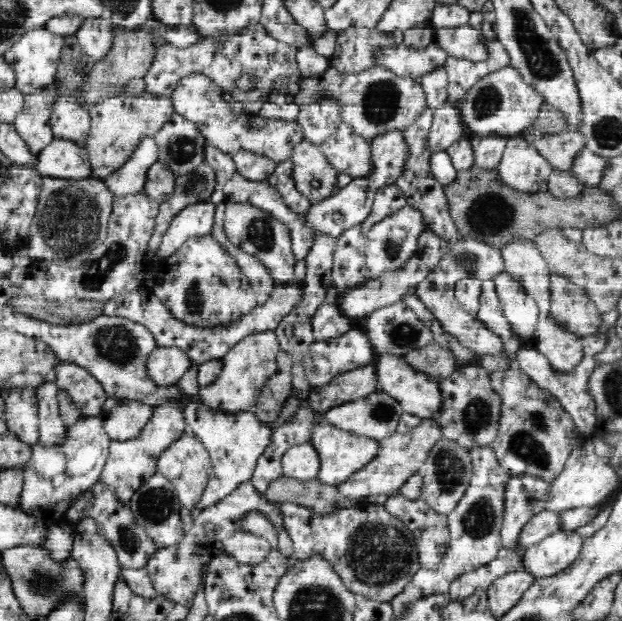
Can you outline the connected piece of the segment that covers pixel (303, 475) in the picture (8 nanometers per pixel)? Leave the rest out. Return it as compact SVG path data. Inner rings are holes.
M308 442L294 445L282 455L282 478L291 478L300 482L316 480L320 459Z

